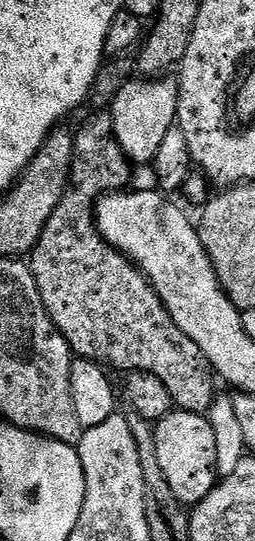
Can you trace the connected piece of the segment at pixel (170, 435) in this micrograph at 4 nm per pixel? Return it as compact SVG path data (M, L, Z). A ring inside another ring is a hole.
M173 409L161 420L160 423L154 424L155 444L157 445L157 461L161 464L161 473L163 474L162 482L167 483L171 490L171 495L179 503L194 505L200 503L214 489L217 482L217 440L213 437L213 425L209 422L206 415L189 413Z

